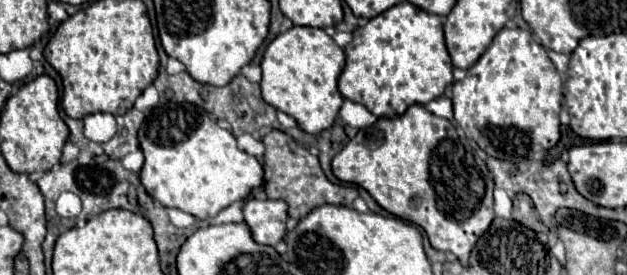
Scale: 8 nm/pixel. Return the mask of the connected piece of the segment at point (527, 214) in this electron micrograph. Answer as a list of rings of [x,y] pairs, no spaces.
[[[517,194],[513,200],[513,218],[519,220],[523,226],[535,230],[535,232],[547,232],[547,228],[539,222],[533,202],[527,194]]]

